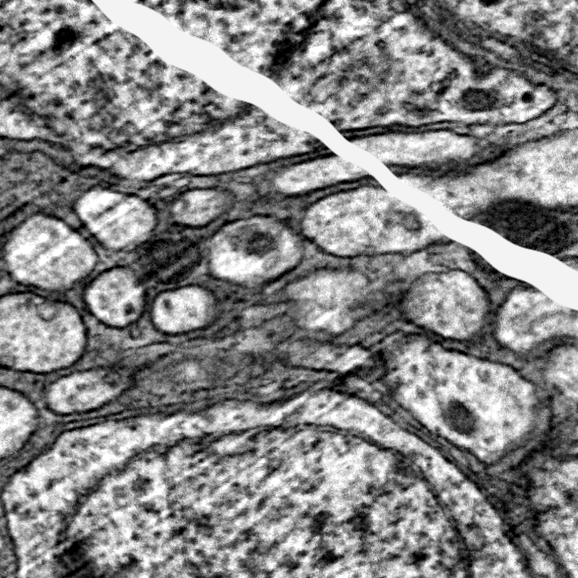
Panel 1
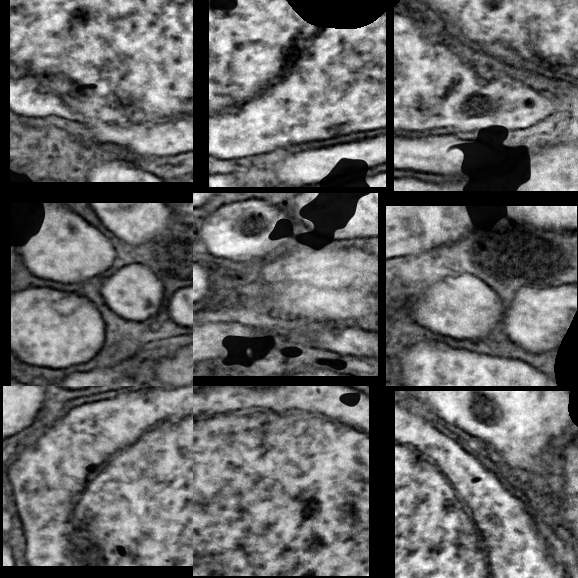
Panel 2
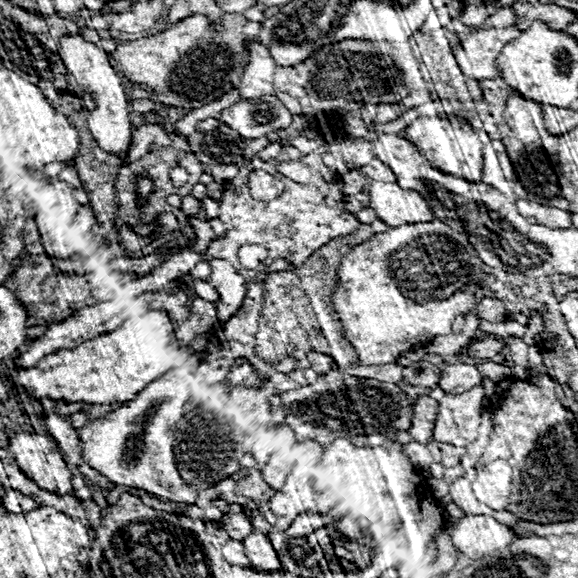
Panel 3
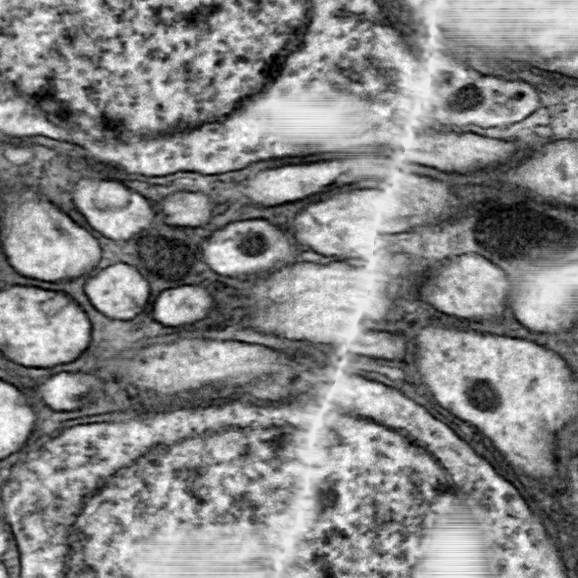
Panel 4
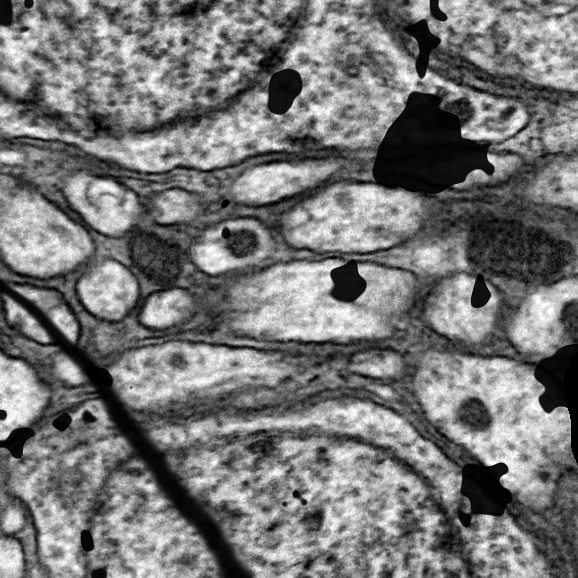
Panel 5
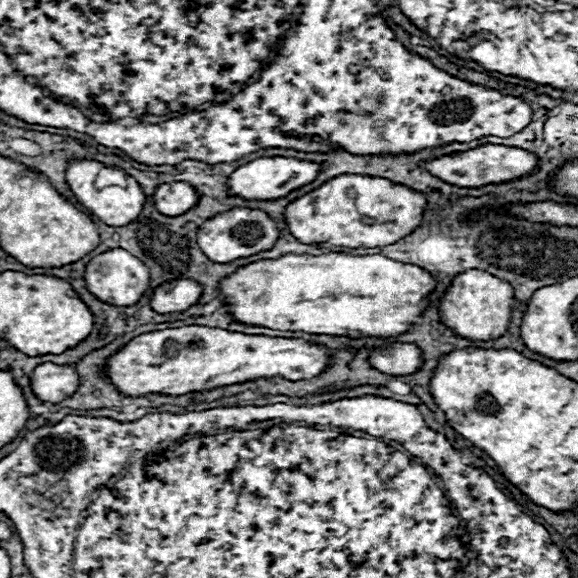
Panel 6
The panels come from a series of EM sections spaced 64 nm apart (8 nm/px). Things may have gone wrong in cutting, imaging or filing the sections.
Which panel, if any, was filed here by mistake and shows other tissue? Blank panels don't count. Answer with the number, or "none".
3

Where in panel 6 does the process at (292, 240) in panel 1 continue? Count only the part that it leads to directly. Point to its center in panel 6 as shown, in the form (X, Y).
(242, 233)

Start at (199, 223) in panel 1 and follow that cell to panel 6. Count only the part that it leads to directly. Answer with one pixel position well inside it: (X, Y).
(172, 199)

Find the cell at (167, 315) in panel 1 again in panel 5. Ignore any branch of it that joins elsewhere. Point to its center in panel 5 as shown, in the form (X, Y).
(165, 310)

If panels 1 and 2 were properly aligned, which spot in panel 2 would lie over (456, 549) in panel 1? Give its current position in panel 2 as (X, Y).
(474, 540)

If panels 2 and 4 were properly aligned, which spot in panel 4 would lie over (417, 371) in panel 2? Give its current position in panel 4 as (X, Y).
(421, 348)

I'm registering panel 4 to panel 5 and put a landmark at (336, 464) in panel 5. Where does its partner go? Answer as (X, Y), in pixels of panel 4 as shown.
(348, 444)

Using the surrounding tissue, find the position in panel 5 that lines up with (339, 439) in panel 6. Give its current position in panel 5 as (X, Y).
(328, 449)

